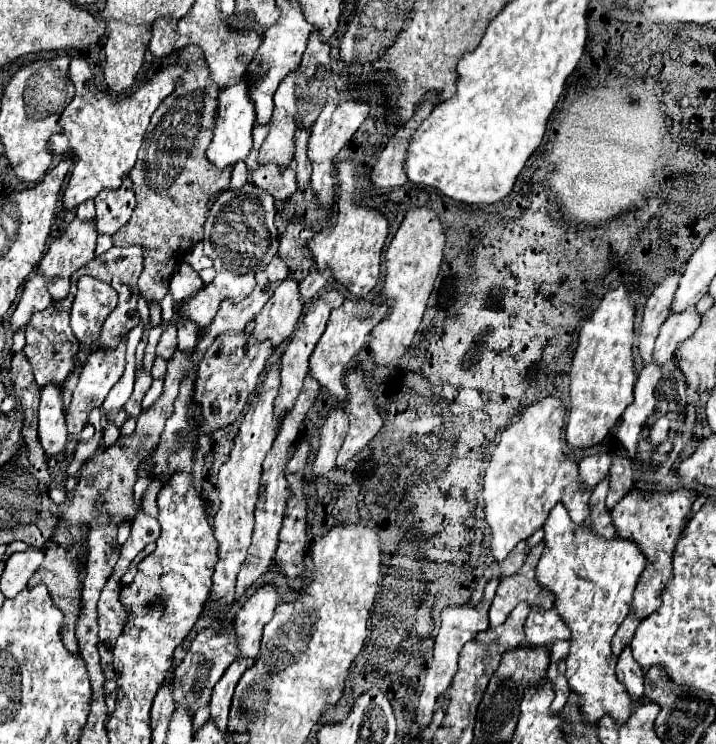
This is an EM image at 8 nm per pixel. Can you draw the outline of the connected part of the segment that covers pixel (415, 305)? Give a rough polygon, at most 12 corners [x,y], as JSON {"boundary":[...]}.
{"boundary":[[428,207],[386,249],[372,377],[386,381],[422,321],[446,249]]}

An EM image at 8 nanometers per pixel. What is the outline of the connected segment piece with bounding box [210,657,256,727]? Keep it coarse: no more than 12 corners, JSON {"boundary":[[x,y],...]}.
{"boundary":[[240,657],[214,685],[210,717],[226,727],[234,687],[254,661]]}

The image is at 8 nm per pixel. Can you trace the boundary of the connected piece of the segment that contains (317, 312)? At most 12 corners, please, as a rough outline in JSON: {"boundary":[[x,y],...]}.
{"boundary":[[342,291],[322,293],[306,307],[282,351],[276,413],[294,407],[310,353]]}

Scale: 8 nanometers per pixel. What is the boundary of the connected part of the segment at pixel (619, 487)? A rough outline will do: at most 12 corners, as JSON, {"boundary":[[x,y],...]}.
{"boundary":[[616,453],[606,507],[634,487],[630,457]]}

